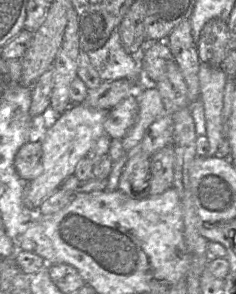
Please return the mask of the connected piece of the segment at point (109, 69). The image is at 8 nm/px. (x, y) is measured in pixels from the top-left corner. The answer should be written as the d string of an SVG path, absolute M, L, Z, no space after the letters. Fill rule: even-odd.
M117 28L101 48L86 53L102 81L138 79L140 67L137 55L125 51Z

